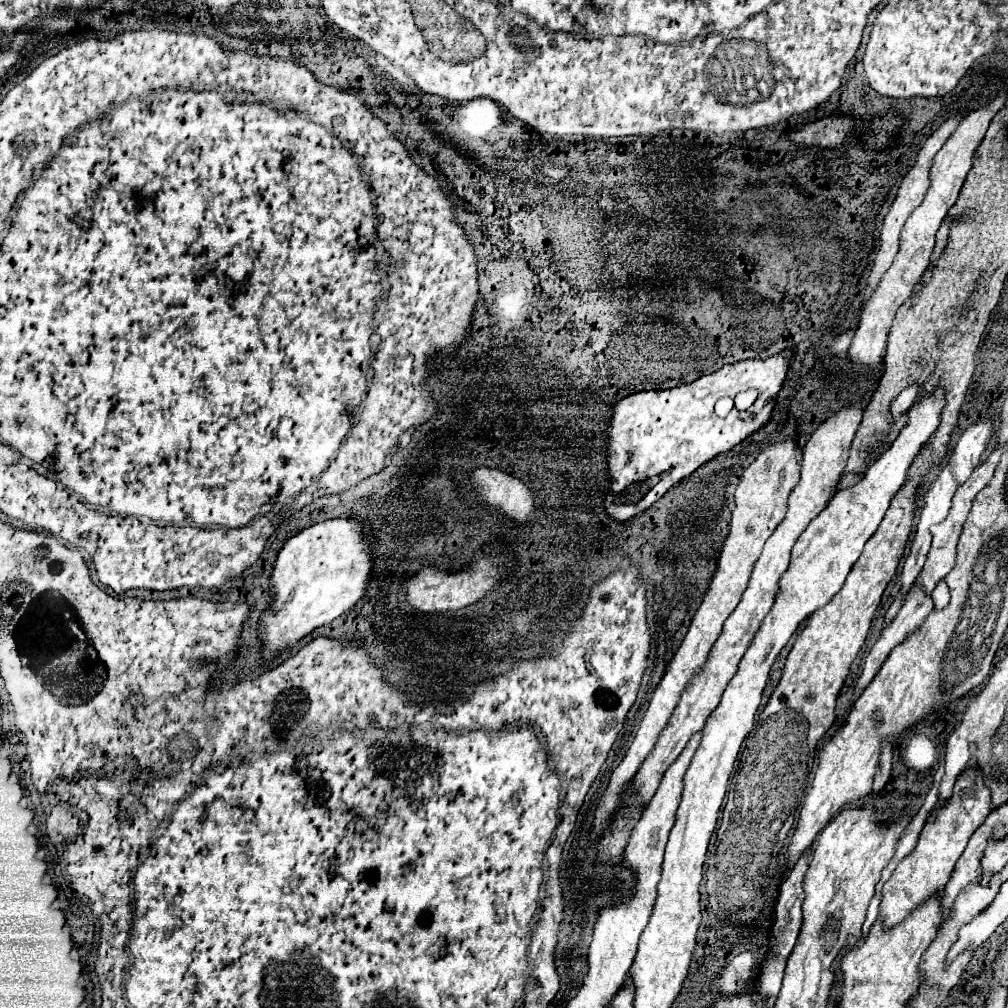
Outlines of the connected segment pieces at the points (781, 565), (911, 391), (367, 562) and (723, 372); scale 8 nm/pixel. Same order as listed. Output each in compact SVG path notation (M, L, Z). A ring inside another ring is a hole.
M844 407L844 411L838 411L832 419L828 419L824 425L820 425L816 429L816 433L812 435L812 439L806 443L804 447L804 461L802 461L802 471L800 471L800 481L798 485L792 489L792 495L788 497L788 513L782 519L782 523L776 527L776 531L770 535L770 539L764 543L764 549L752 569L748 587L738 603L738 607L730 613L730 617L724 623L724 629L718 637L718 641L714 643L708 661L704 663L704 667L700 669L700 673L692 679L692 683L686 687L686 691L682 693L666 729L660 733L658 741L656 741L656 749L650 751L648 759L642 763L642 767L638 769L636 777L634 777L634 789L636 789L636 799L630 803L630 807L626 807L626 815L618 817L612 825L612 829L602 837L600 841L600 861L616 861L630 839L630 831L634 829L634 825L638 823L640 815L642 815L642 807L638 807L638 803L648 803L660 781L664 771L676 761L676 757L682 753L682 749L686 747L688 739L702 731L708 715L716 709L716 705L722 699L724 687L728 685L728 681L732 679L732 675L736 673L736 667L744 655L744 651L748 649L754 633L758 631L760 621L764 619L764 615L768 615L768 611L772 609L774 603L774 595L778 591L778 579L780 575L788 569L790 563L790 551L792 545L796 543L796 539L800 537L800 533L808 527L808 523L818 517L818 513L828 505L828 501L834 497L834 493L838 491L838 483L842 477L842 471L846 467L846 459L848 459L848 451L850 451L850 443L854 439L854 433L860 425L862 419L862 409L864 407Z
M912 385L912 387L904 389L904 391L896 397L896 401L892 403L892 415L894 415L894 419L898 419L900 415L904 415L904 413L912 407L916 395L918 395L918 389L916 389L916 385Z
M352 517L318 523L288 539L278 553L270 577L274 603L260 619L264 663L276 657L286 645L298 643L304 635L350 611L366 593L368 579L374 573L372 557L372 537L366 537L366 525Z
M792 349L770 359L750 359L724 365L720 371L700 377L694 383L668 391L642 391L628 395L612 407L612 421L606 429L606 461L610 475L612 503L606 513L616 521L626 521L654 501L658 501L672 485L688 477L700 465L720 453L728 453L754 431L764 427L772 417L774 401L790 371ZM756 389L758 399L746 409L732 409L726 417L714 413L720 397L736 397L740 391Z

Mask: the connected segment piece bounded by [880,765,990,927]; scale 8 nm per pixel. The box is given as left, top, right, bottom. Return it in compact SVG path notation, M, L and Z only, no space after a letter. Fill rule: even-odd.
M970 765L956 781L952 799L936 811L934 821L924 825L924 831L920 833L914 853L904 857L896 867L894 875L886 881L882 903L880 903L880 915L884 917L886 927L898 925L908 913L912 913L928 897L944 889L944 885L948 883L954 871L956 861L960 859L968 839L972 837L972 831L976 831L980 823L984 823L988 813L990 813L990 791L982 781L980 771L974 765Z

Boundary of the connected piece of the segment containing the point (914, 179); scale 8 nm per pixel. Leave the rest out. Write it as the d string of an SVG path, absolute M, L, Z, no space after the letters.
M952 117L952 119L948 119L948 121L946 121L946 123L944 123L926 143L924 143L924 147L922 147L920 153L918 153L916 165L914 165L914 167L908 171L908 175L904 177L904 181L902 181L902 185L900 185L900 189L898 189L898 197L894 199L894 203L892 203L892 207L890 207L886 219L884 219L884 227L882 227L882 235L880 235L882 245L880 245L880 251L878 251L878 257L876 257L876 263L874 263L874 269L872 269L872 273L870 273L870 279L868 279L866 299L872 295L872 291L876 289L876 285L878 285L878 281L880 281L882 273L890 267L892 259L894 259L896 253L898 253L898 239L900 239L900 229L902 229L902 225L906 223L906 219L910 217L910 213L922 203L922 199L924 199L924 195L926 195L926 191L928 191L928 185L930 185L928 173L930 173L934 155L936 155L936 153L940 151L940 147L946 143L946 139L952 135L952 131L960 125L960 121L962 121L962 117Z

